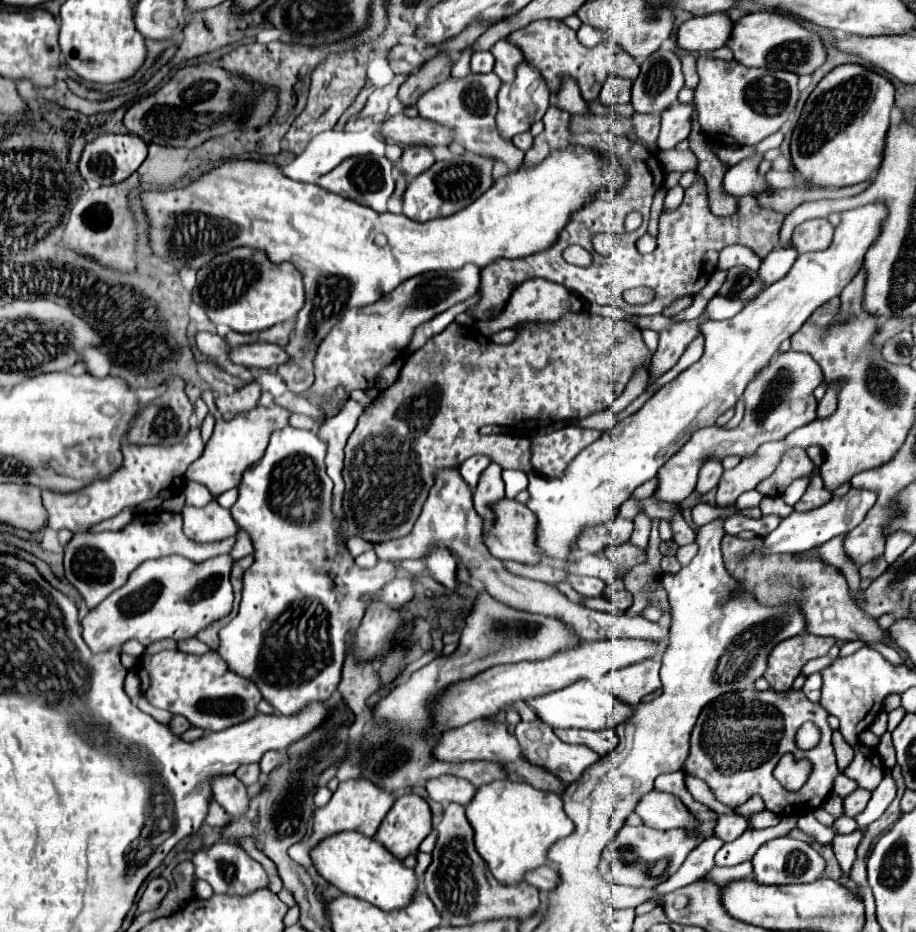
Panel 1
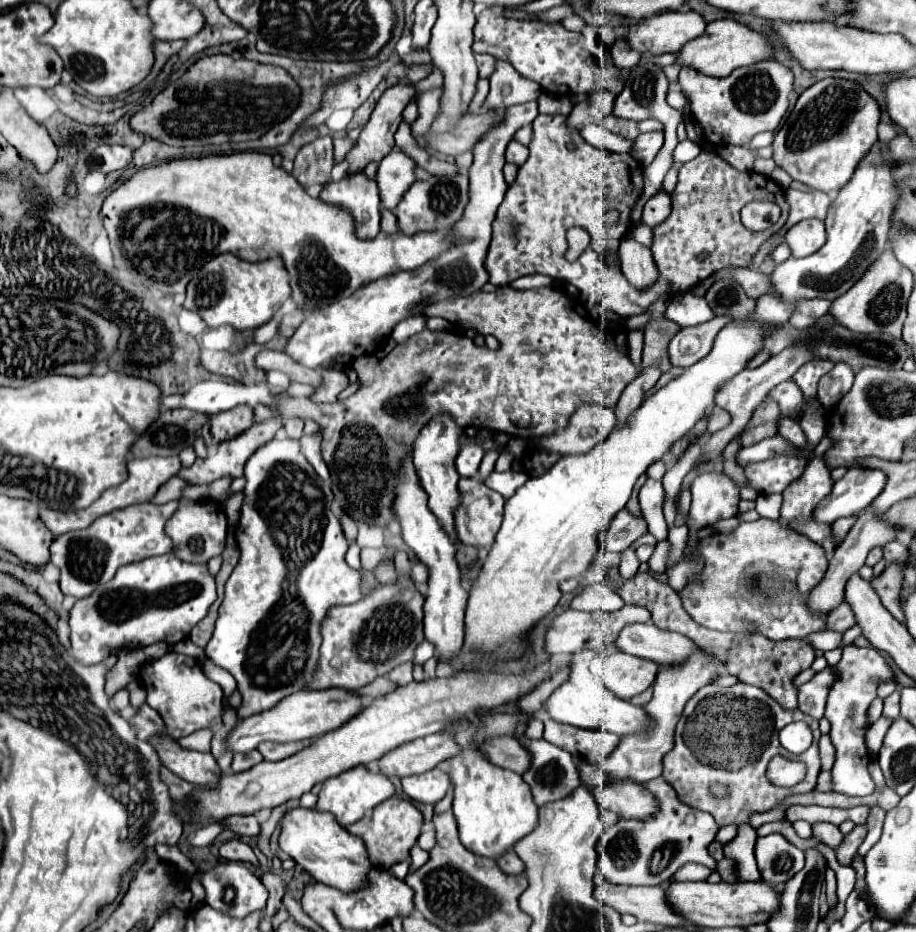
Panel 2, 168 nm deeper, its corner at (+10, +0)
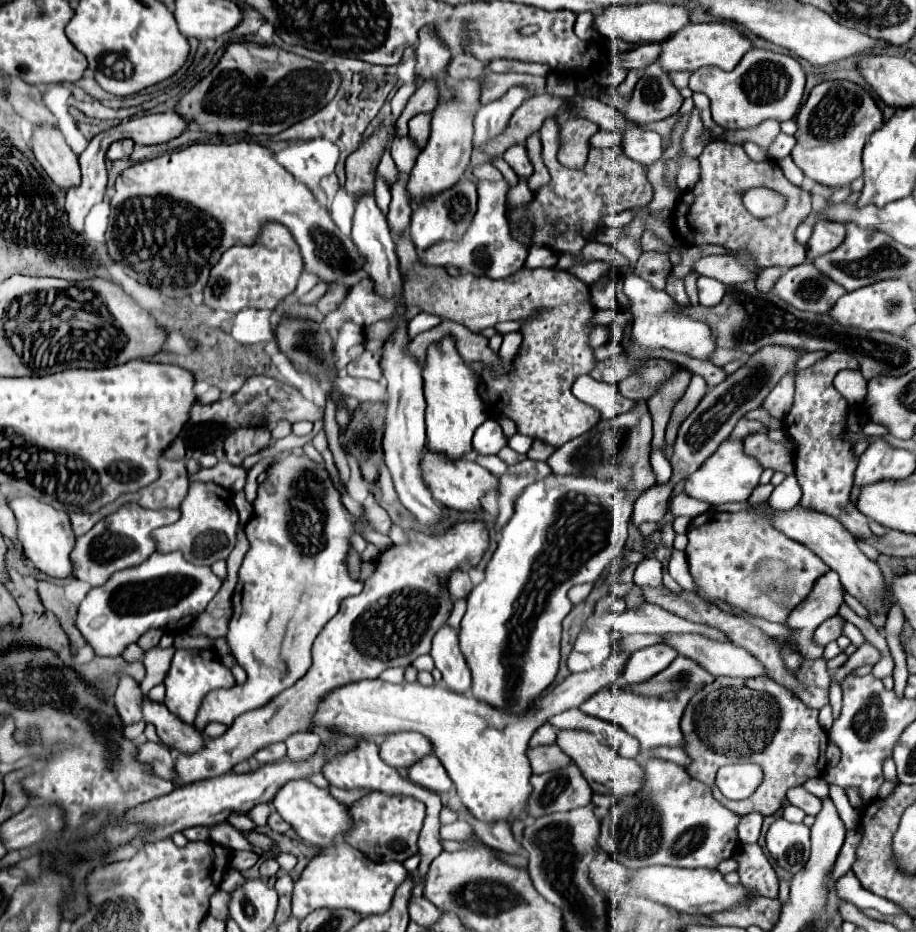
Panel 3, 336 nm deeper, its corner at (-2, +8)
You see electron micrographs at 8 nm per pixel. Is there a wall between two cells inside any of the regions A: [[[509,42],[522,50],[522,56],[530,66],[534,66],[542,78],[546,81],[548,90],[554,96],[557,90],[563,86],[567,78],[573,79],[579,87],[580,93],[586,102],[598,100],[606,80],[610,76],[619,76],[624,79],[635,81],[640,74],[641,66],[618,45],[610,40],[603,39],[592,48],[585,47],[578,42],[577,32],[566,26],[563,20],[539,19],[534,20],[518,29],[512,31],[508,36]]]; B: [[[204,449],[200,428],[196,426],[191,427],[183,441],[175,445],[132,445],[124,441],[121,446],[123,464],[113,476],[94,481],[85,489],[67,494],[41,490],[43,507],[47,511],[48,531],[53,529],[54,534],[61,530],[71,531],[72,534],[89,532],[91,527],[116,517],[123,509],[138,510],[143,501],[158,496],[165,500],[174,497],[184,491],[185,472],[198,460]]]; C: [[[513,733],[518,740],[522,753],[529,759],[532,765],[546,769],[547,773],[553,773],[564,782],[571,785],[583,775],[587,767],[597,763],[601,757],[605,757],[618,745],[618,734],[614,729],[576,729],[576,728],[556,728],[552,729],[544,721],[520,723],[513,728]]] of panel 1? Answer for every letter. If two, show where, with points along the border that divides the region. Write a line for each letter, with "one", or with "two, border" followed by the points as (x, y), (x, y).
A: one
B: one
C: two, border (553, 730), (565, 742), (585, 745), (600, 757)

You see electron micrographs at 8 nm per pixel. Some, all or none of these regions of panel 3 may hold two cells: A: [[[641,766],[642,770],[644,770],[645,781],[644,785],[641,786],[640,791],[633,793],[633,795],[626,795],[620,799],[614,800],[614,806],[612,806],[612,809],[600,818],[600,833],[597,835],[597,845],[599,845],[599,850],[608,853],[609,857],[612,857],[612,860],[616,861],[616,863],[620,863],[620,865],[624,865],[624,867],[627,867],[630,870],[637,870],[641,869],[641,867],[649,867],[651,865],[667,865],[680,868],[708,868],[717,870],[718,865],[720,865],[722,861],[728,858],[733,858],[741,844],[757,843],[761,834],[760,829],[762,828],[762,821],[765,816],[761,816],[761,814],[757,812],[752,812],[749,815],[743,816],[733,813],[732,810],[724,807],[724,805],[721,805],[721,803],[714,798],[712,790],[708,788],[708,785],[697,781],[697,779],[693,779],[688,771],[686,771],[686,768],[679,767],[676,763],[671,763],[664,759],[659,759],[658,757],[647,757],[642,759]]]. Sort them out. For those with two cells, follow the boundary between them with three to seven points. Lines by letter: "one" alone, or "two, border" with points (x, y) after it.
A: two, border (741, 816), (737, 825), (737, 834), (741, 843)

